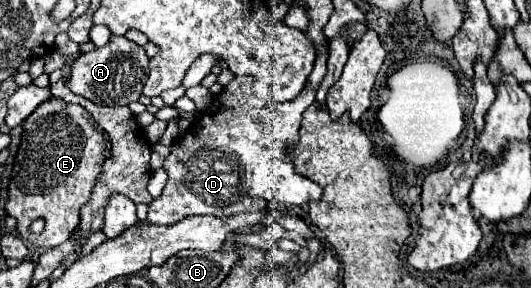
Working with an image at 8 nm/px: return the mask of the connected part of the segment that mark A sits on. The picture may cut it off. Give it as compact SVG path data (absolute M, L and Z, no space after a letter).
M111 36L109 42L93 52L81 52L71 64L69 88L95 104L103 106L127 106L137 102L149 74L149 56L143 46L127 40L125 36Z

